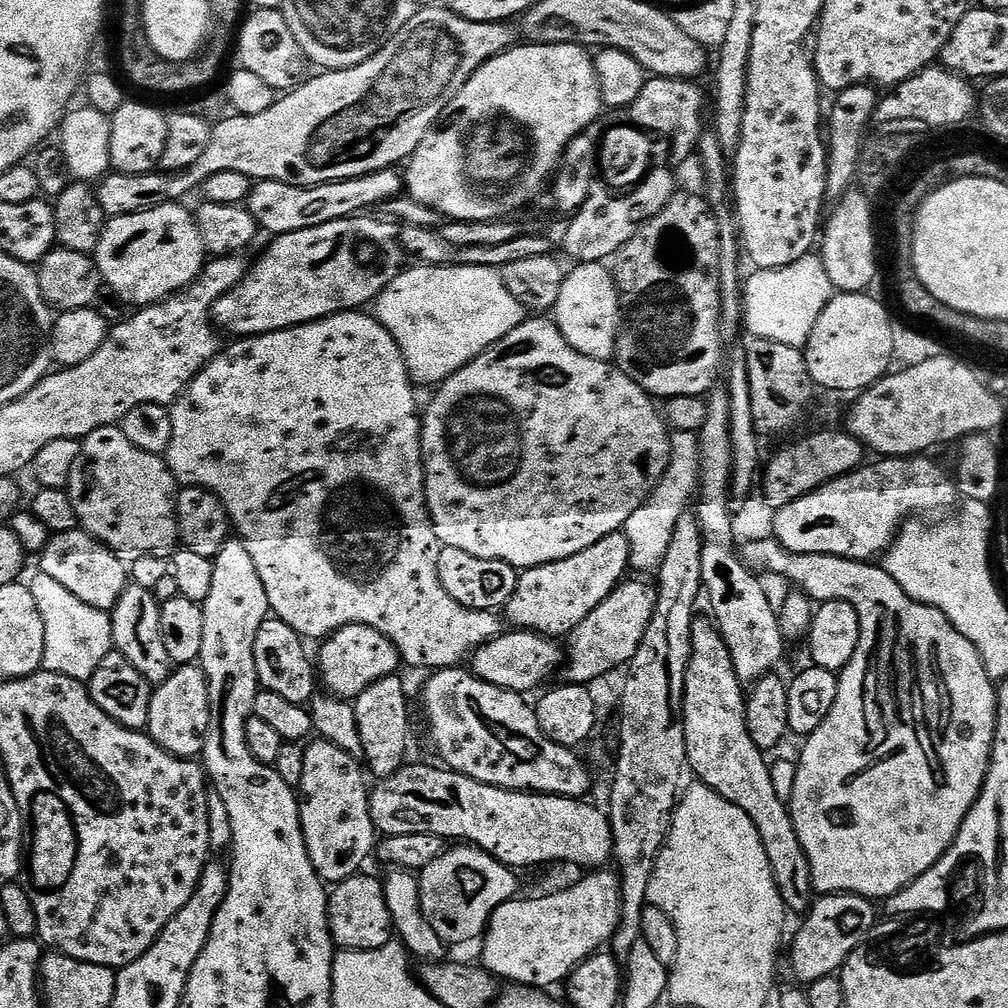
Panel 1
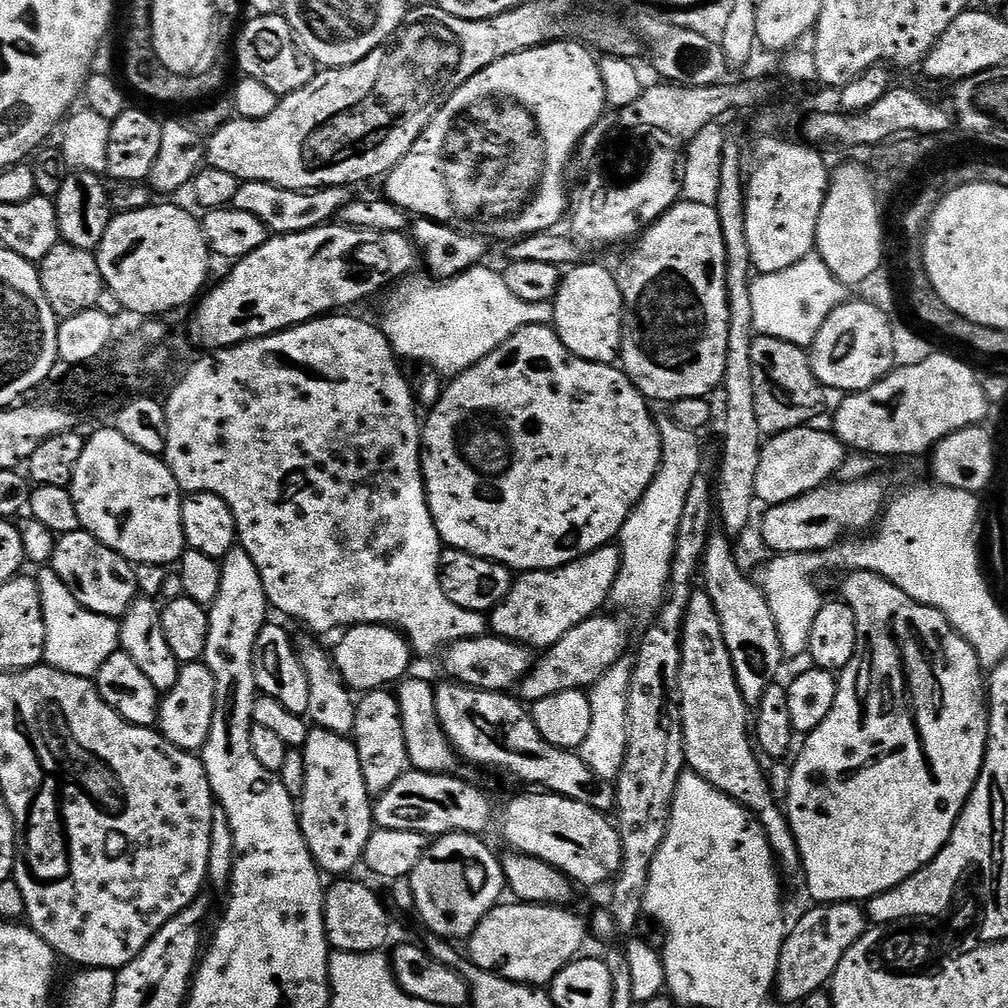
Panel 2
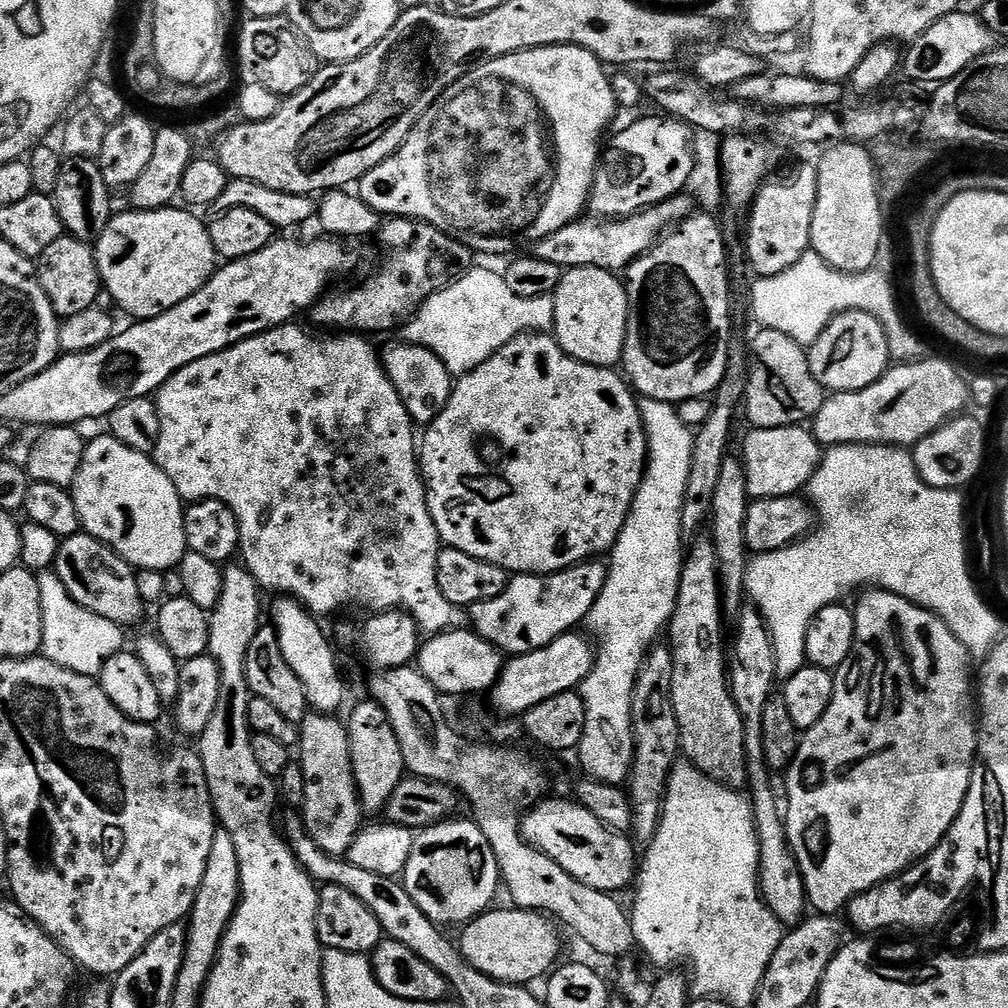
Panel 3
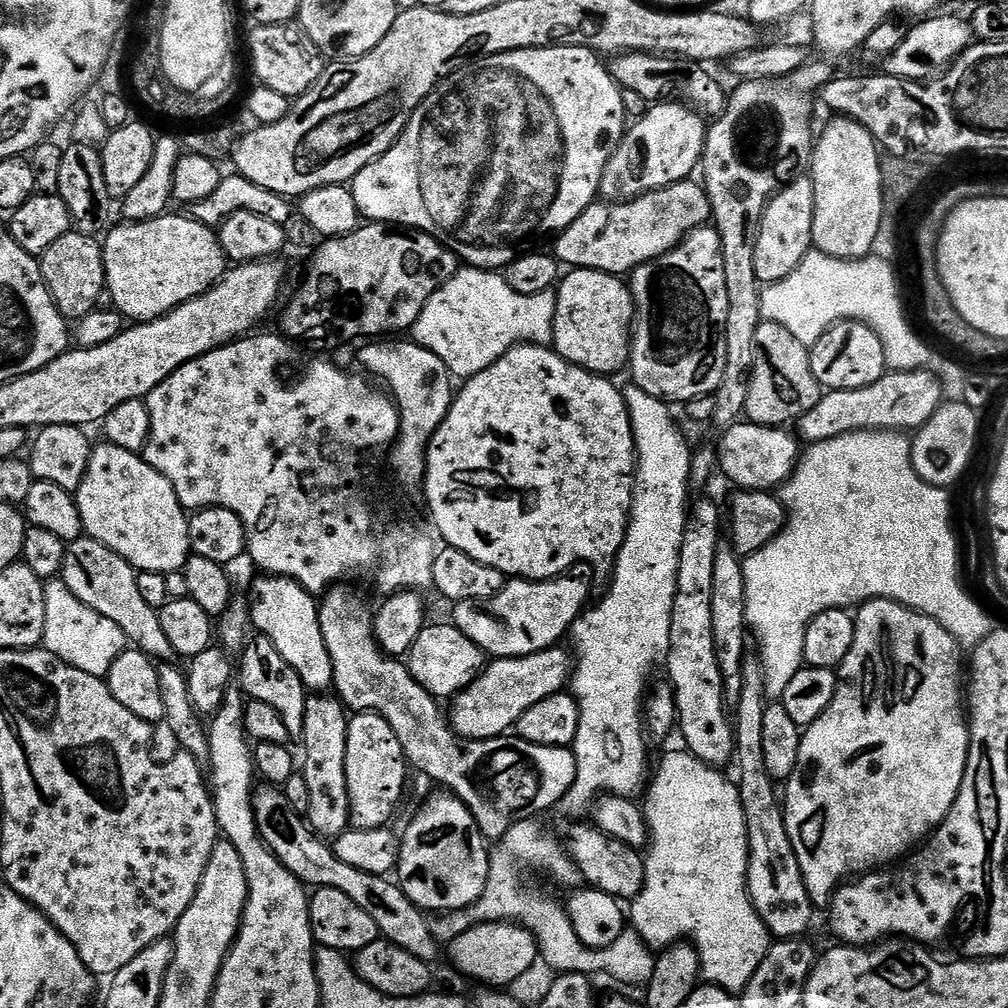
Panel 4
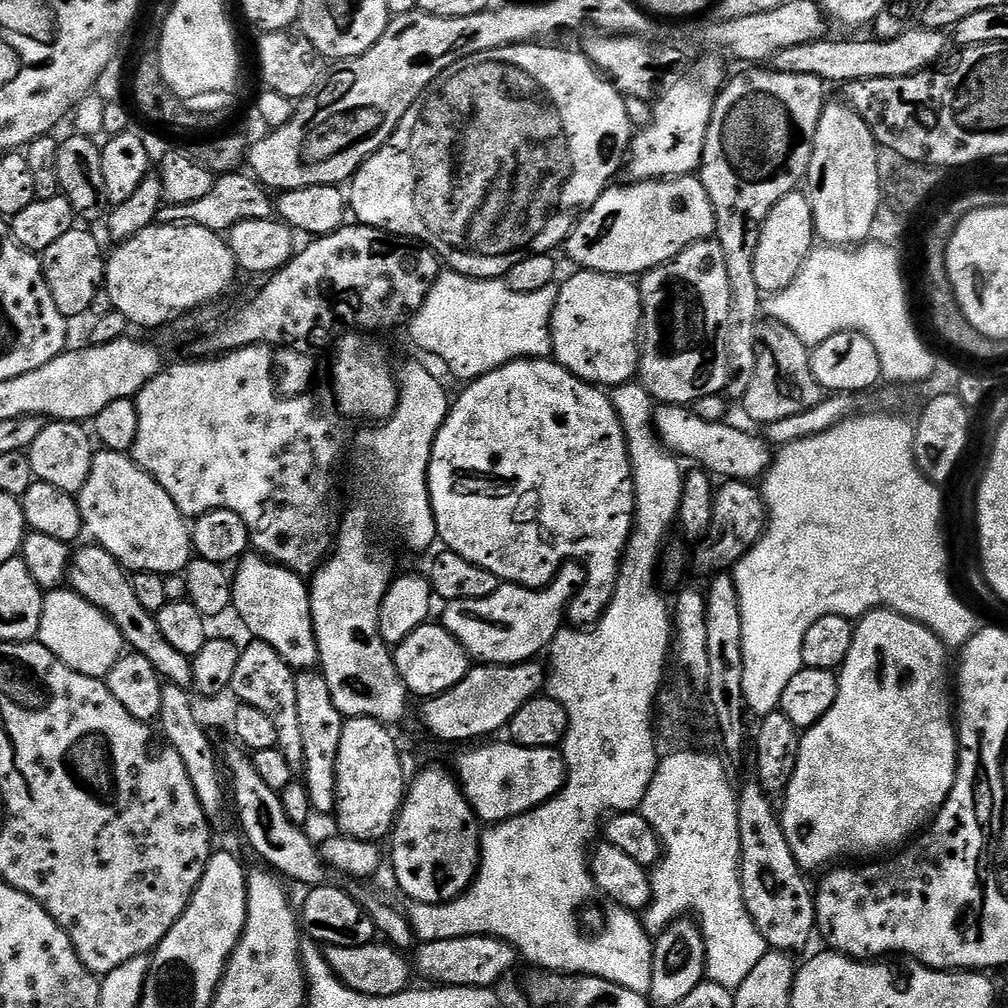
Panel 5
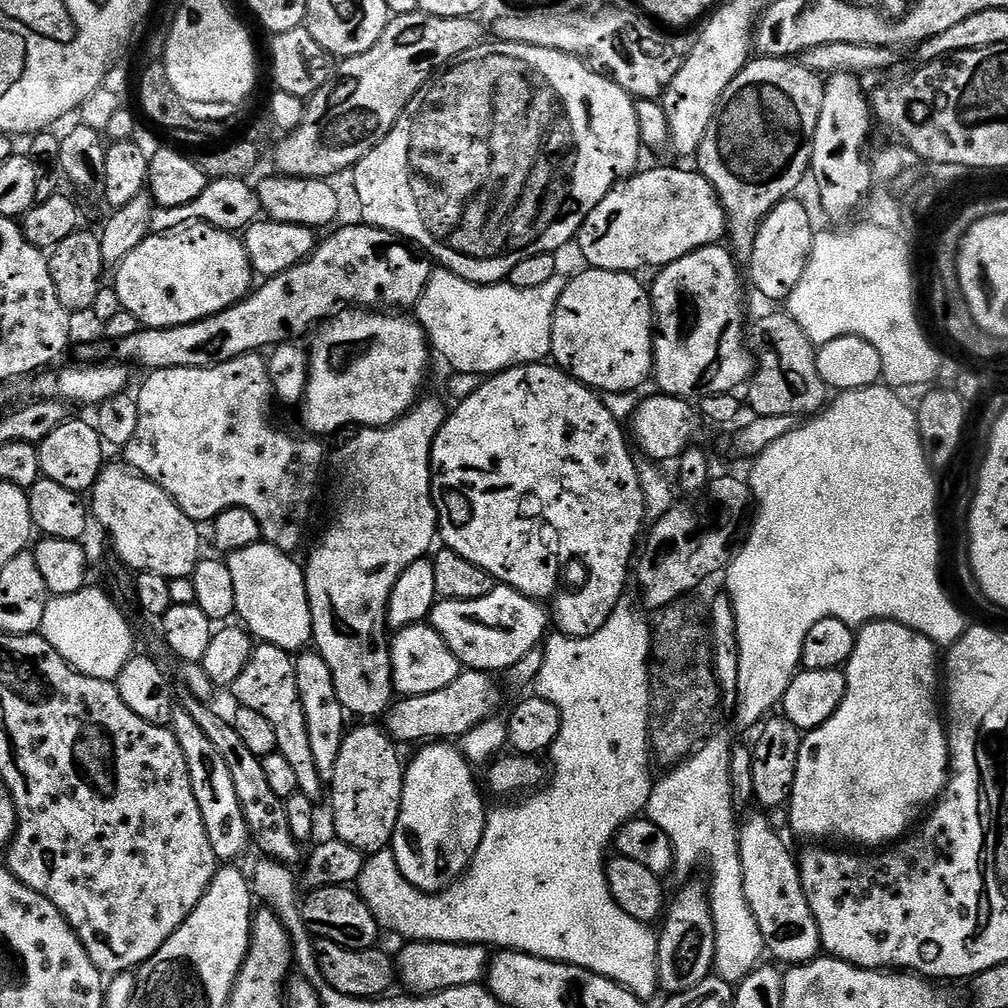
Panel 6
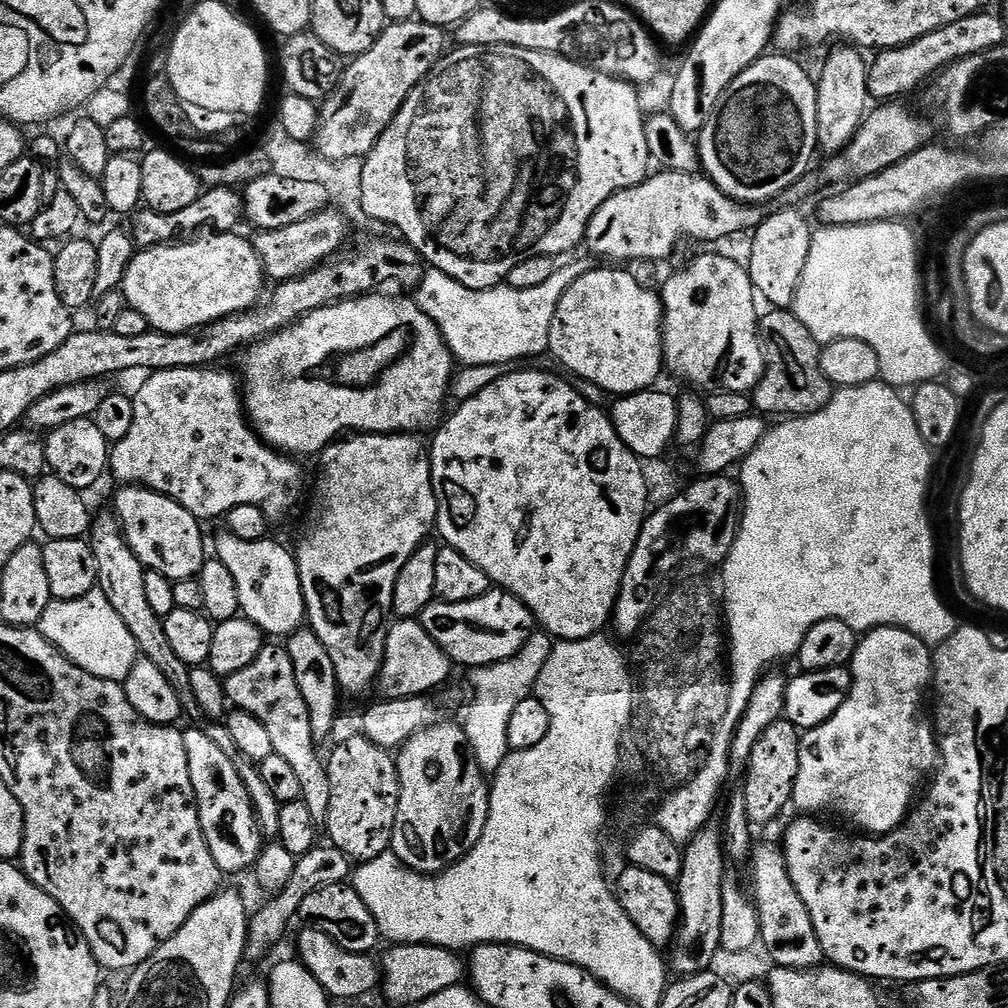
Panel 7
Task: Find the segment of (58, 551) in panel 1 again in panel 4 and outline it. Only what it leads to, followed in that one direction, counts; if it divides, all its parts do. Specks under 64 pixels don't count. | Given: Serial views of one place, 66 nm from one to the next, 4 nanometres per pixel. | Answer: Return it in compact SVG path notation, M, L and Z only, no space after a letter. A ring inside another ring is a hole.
M91 538L73 540L65 547L59 579L78 598L78 602L86 602L90 610L98 610L102 618L110 618L110 622L122 626L124 636L129 645L135 646L141 652L152 657L156 662L172 662L177 659L174 646L166 638L162 630L159 611L146 606L142 594L138 591L136 569L126 558L114 554L102 542Z

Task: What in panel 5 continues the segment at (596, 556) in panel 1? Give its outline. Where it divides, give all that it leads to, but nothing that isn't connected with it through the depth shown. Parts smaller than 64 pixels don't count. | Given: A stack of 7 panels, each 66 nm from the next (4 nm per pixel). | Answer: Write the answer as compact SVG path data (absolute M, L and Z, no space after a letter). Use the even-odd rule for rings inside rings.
M569 562L560 567L556 579L542 588L501 583L494 594L477 600L449 600L443 605L444 629L468 651L473 661L485 664L523 664L537 659L540 651L551 649L553 638L565 627L568 605L584 586L583 563Z

